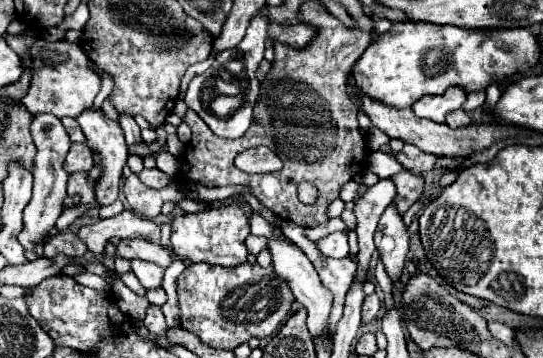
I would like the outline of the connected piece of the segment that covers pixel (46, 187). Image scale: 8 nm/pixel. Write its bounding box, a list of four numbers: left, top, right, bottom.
[19,114,71,250]

